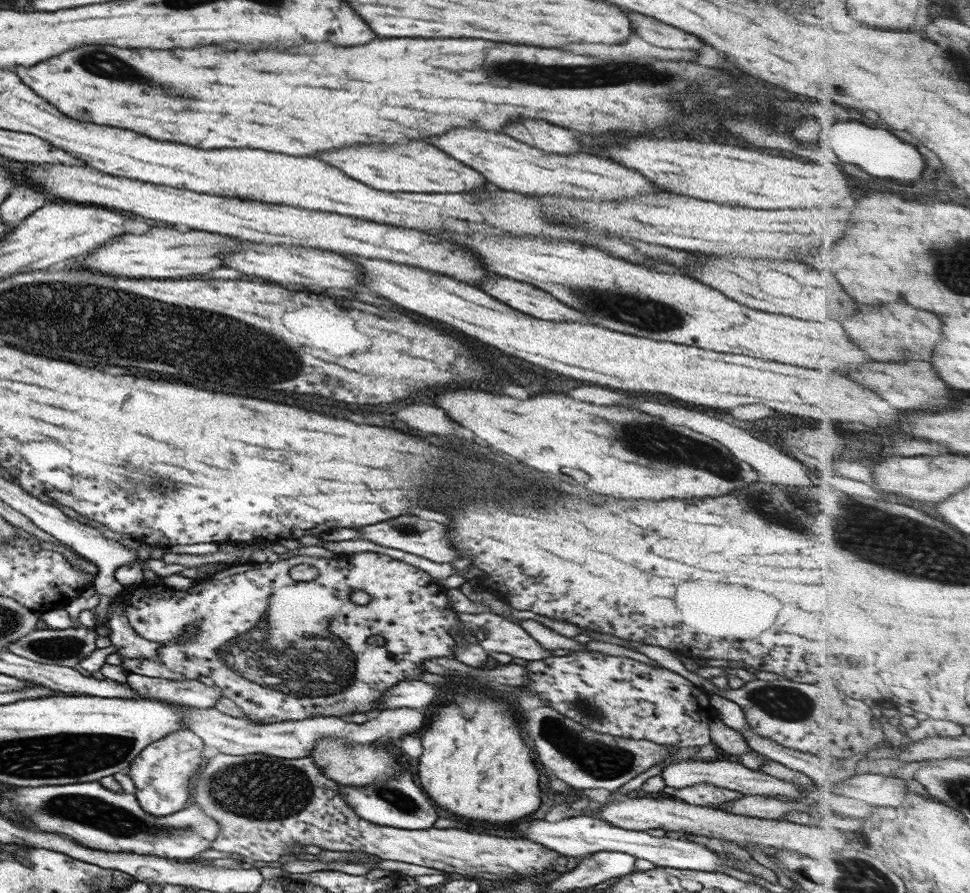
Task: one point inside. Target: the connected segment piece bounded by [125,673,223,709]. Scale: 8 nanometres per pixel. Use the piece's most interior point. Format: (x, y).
(192, 693)

